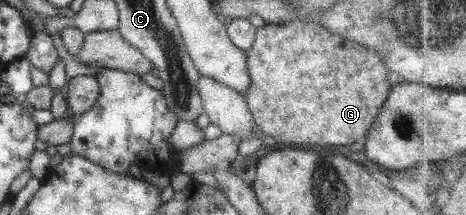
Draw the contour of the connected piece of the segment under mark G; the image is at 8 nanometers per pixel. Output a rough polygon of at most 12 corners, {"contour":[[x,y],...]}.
{"contour":[[306,20],[256,28],[245,103],[276,143],[344,146],[395,82]]}

